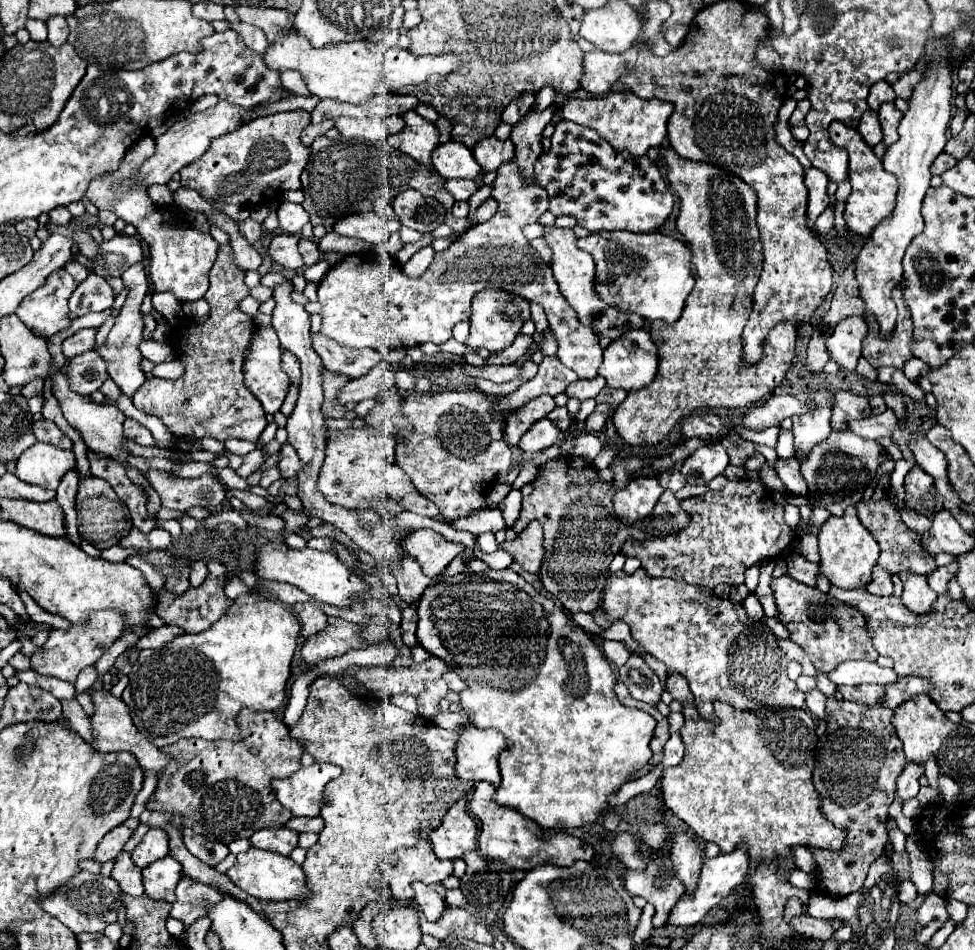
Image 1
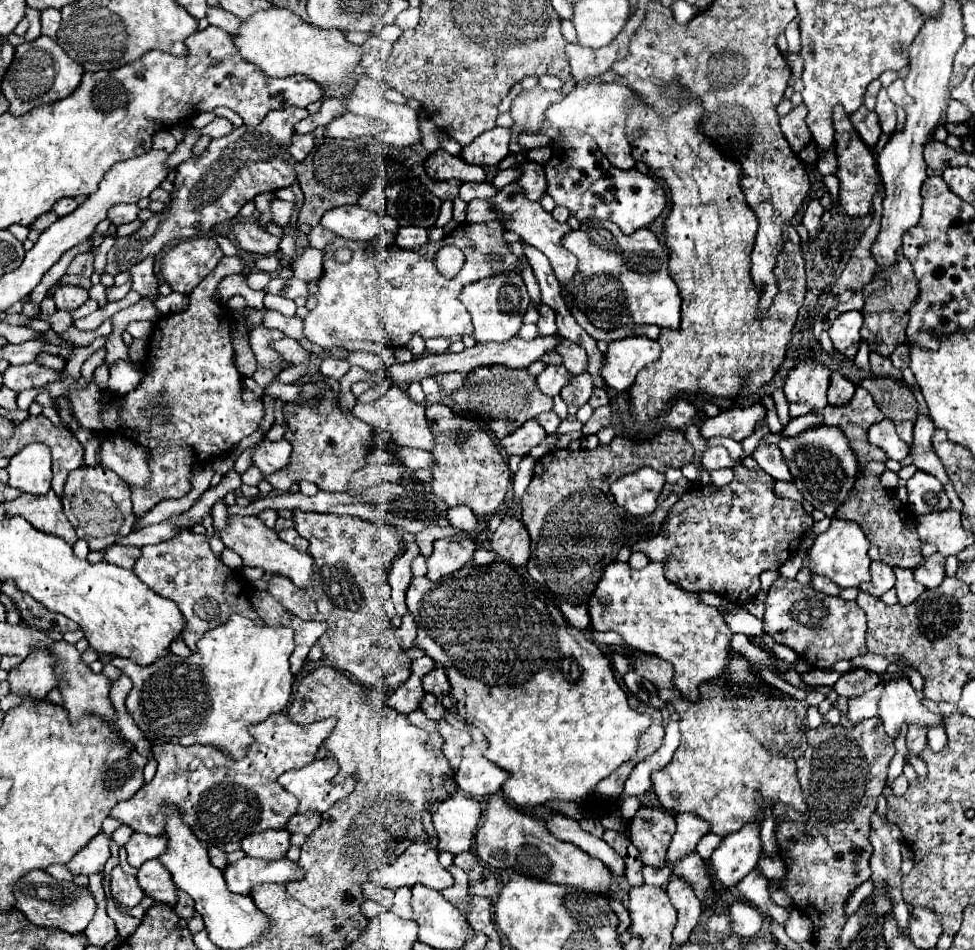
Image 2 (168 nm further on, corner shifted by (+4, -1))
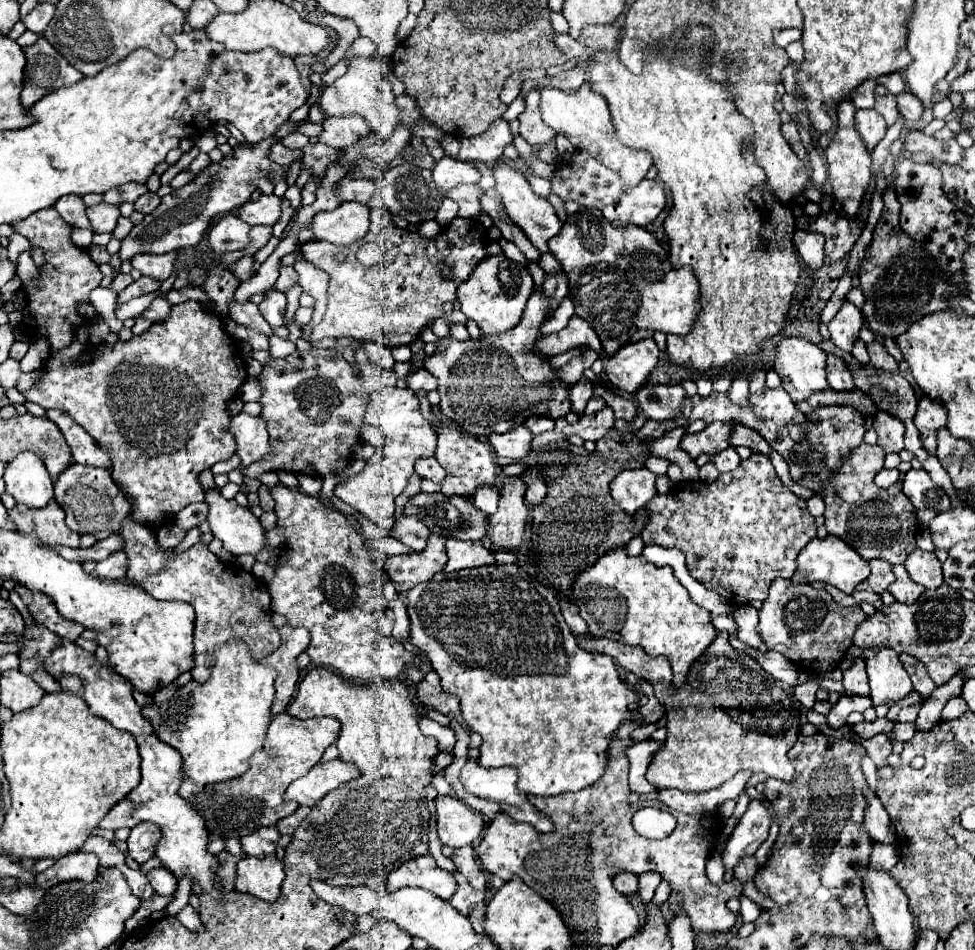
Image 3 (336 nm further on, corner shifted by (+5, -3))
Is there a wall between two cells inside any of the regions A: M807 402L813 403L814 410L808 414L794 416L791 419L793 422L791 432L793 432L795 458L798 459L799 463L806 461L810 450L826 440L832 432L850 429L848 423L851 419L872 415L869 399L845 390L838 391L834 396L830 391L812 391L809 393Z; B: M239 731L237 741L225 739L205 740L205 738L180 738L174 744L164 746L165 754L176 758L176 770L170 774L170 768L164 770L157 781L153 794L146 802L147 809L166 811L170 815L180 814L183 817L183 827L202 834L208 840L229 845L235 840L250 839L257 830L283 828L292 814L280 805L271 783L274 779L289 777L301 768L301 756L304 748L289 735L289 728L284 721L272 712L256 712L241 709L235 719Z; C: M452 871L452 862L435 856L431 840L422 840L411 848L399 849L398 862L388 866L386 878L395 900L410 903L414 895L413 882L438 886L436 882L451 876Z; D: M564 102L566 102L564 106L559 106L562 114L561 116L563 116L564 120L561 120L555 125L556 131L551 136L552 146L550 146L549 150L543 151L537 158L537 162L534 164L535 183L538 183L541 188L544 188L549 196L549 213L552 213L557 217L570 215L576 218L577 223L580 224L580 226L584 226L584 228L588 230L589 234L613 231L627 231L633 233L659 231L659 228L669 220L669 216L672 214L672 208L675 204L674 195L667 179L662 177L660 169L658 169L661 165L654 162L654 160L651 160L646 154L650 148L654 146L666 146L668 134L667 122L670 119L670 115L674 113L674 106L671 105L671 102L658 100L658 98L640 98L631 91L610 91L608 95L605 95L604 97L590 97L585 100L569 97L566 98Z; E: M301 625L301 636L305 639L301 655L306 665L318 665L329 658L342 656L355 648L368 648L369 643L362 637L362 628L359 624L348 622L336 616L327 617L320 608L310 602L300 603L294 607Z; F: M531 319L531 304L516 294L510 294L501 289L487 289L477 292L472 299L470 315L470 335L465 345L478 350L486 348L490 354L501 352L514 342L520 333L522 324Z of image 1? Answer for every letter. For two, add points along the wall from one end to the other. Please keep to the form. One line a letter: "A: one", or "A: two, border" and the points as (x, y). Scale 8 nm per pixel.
A: two, border (834, 396), (829, 420), (830, 428), (833, 431)
B: one
C: one
D: two, border (564, 120), (568, 119), (592, 128), (618, 150), (626, 150), (634, 156), (645, 155)
E: two, border (327, 617), (325, 626), (305, 639)
F: one

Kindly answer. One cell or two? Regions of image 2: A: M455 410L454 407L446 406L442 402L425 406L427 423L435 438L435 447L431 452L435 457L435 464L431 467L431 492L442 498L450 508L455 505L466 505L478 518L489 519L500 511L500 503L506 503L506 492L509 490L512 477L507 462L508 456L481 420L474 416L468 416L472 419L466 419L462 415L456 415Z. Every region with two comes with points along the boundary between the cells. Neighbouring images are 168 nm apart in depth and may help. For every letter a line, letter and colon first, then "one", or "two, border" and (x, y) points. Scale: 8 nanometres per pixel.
A: one

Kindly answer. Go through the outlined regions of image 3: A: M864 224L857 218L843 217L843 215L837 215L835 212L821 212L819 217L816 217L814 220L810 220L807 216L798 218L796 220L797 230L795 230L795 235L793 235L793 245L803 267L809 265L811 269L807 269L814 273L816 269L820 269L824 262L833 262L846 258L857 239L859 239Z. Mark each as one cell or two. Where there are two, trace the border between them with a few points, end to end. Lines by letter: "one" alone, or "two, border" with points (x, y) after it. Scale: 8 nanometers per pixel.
A: two, border (797, 229), (805, 228), (816, 231), (823, 237), (824, 261)

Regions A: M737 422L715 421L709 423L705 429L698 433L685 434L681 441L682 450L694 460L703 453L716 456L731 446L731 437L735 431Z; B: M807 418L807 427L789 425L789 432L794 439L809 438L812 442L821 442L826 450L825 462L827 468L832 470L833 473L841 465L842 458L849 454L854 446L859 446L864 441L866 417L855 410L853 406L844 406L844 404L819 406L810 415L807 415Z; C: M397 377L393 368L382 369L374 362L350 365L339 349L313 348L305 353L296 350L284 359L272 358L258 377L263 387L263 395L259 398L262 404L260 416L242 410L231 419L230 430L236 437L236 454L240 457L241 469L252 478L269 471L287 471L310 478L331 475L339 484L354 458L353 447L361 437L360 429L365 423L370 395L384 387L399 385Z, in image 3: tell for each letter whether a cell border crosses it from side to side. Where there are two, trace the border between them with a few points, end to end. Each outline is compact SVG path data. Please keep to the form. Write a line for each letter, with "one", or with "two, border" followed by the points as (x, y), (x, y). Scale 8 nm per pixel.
A: one
B: one
C: two, border (259, 416), (266, 422), (271, 451), (262, 459), (249, 464), (243, 469)

